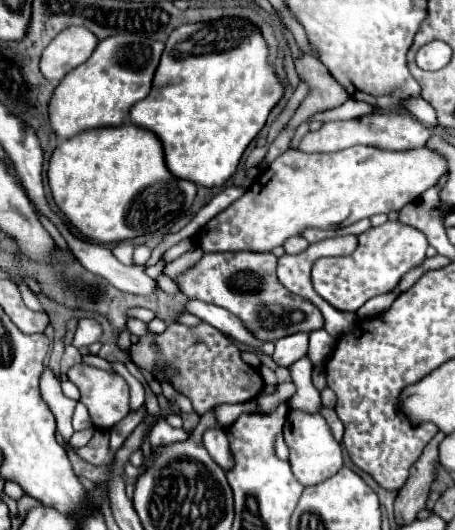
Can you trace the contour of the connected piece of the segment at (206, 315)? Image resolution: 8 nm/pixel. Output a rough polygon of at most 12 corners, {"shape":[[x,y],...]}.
{"shape":[[188,299],[184,307],[234,341],[258,349],[262,341],[222,307]]}

